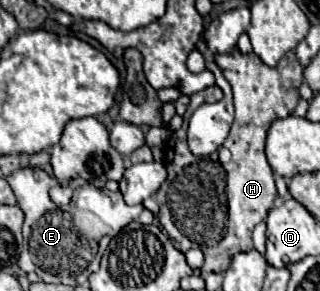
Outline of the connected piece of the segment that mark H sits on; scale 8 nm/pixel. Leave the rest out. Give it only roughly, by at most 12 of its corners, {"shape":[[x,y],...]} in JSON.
{"shape":[[239,50],[217,56],[235,117],[223,144],[227,234],[207,272],[253,248],[277,198],[265,136],[299,102],[293,52],[275,70]]}

